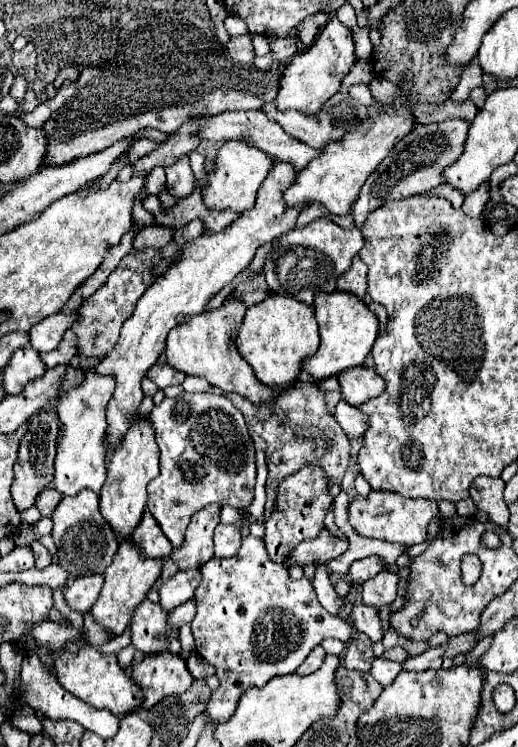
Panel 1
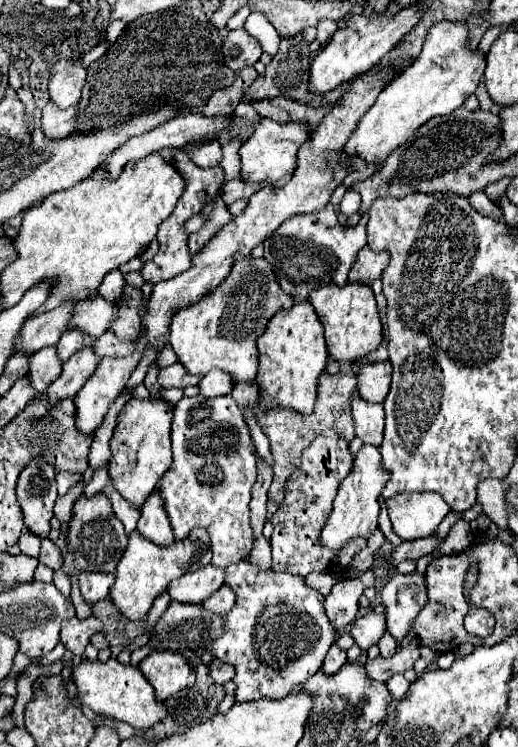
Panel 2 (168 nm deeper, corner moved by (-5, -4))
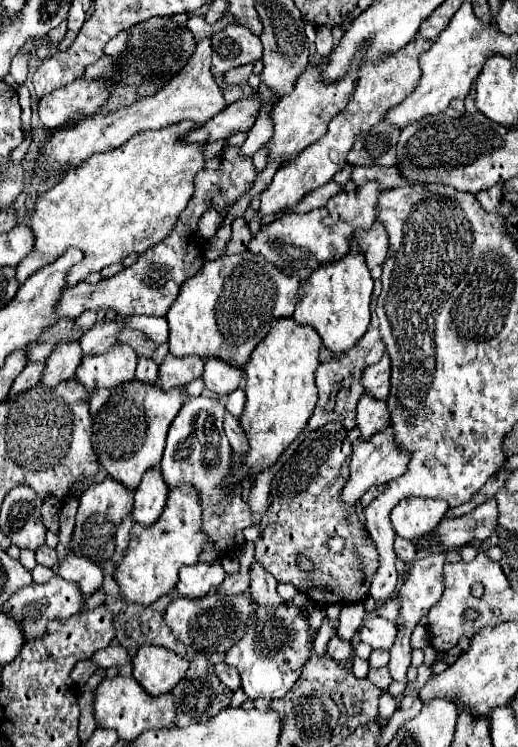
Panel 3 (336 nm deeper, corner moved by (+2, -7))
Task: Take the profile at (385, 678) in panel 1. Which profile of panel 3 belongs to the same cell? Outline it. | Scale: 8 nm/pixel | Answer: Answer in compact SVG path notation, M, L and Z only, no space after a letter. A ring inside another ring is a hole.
M383 691L383 693L381 693L381 701L379 701L379 715L381 715L383 719L389 719L389 717L395 713L395 709L397 709L395 697L389 695L387 691Z

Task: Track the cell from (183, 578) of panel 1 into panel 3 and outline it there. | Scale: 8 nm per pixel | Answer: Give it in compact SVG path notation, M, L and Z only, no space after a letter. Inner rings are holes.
M219 561L195 563L189 567L181 567L175 591L179 597L199 599L201 595L207 595L209 591L215 591L223 583L223 579L225 579L225 571Z

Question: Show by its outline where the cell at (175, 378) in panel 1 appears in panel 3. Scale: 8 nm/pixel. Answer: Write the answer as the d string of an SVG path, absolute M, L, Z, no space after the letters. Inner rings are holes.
M167 355L159 367L159 387L161 391L169 391L175 387L185 387L193 379L201 377L203 359L177 359L175 355Z

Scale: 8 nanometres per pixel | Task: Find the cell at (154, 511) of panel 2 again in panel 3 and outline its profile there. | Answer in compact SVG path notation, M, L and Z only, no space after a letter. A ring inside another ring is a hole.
M155 467L153 471L147 471L145 479L141 481L135 493L135 505L131 511L135 523L145 527L155 525L167 505L167 495L169 495L169 489L161 479L159 467Z

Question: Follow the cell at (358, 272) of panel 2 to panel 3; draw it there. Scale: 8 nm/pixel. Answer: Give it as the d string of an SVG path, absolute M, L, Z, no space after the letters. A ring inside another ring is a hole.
M373 225L369 231L361 231L361 235L353 237L353 239L365 257L367 269L383 265L383 261L387 257L389 239L387 239L387 231L381 225Z

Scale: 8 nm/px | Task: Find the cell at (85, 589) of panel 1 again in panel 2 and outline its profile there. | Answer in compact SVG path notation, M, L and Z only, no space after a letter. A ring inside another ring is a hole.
M78 572L78 586L88 604L96 604L98 600L104 600L110 592L110 586L114 584L112 574L100 574L100 572Z

